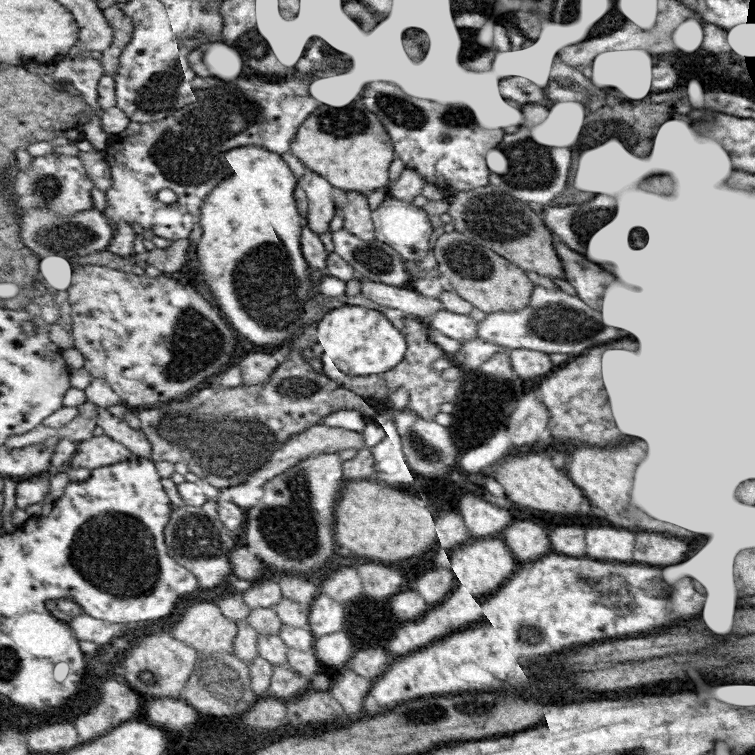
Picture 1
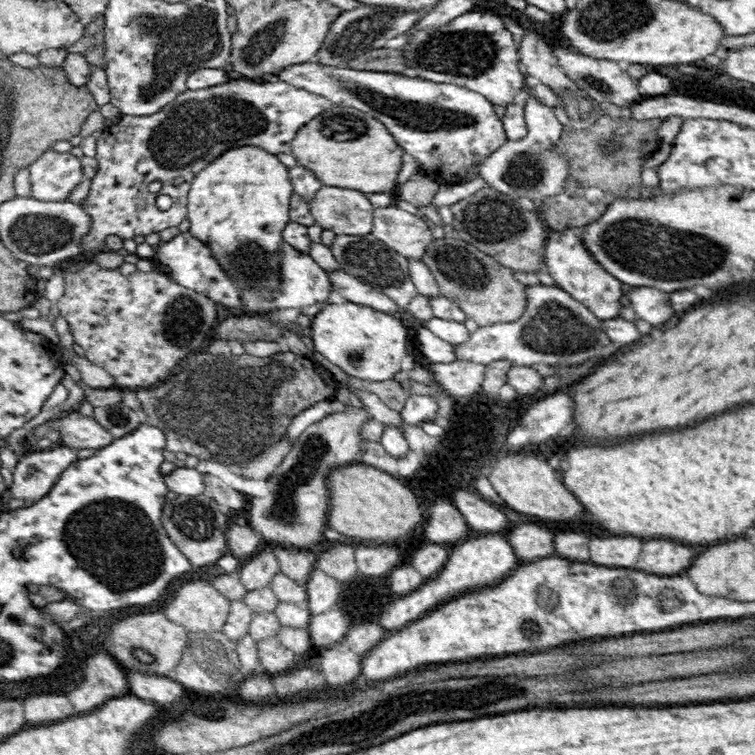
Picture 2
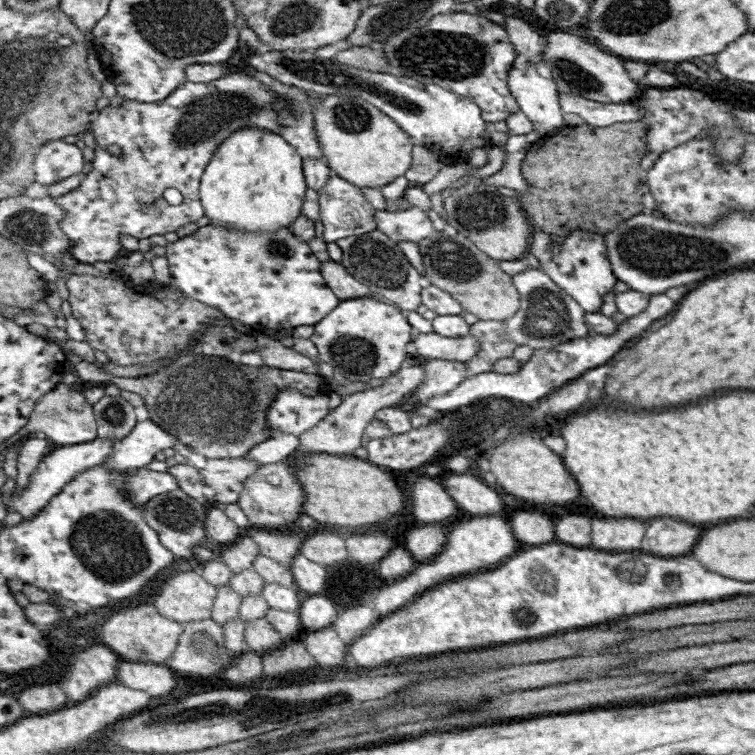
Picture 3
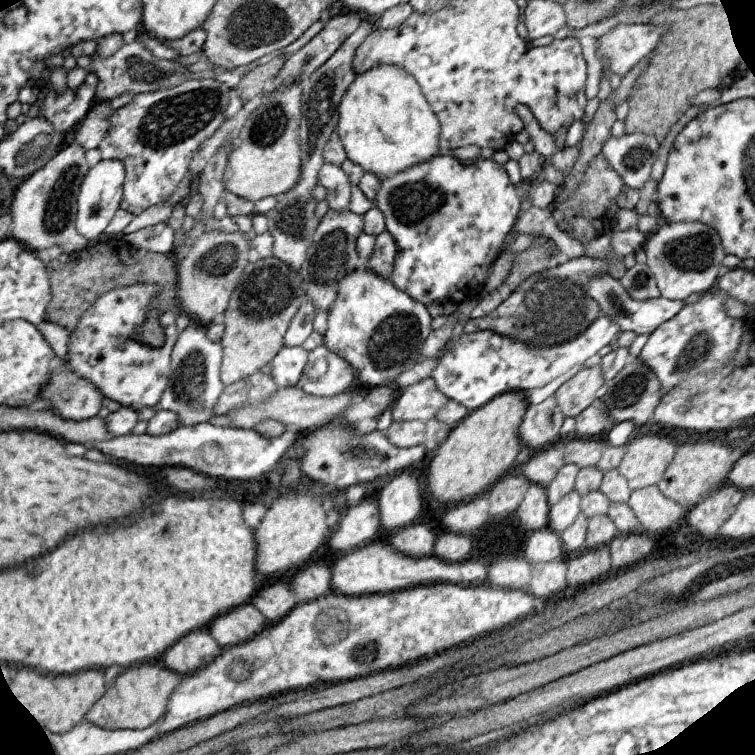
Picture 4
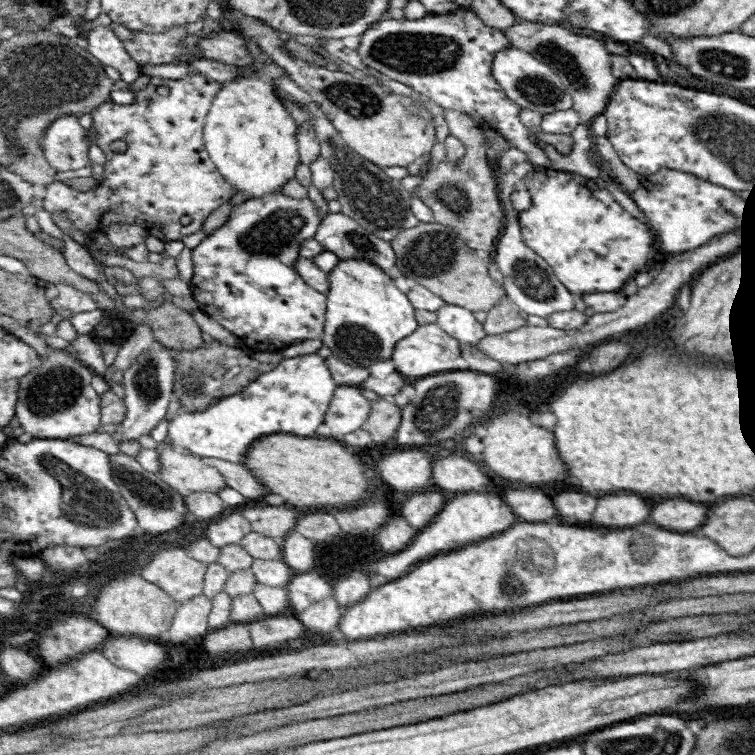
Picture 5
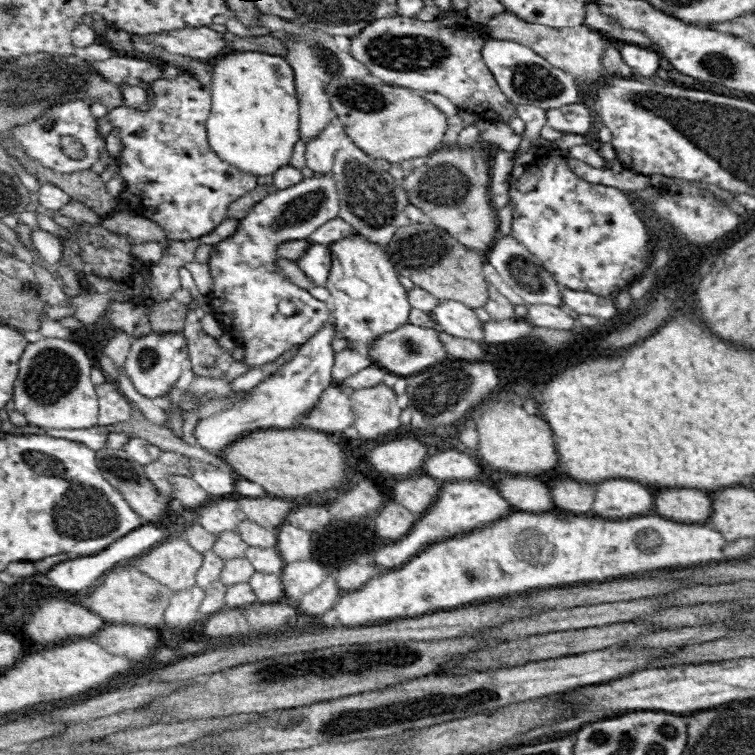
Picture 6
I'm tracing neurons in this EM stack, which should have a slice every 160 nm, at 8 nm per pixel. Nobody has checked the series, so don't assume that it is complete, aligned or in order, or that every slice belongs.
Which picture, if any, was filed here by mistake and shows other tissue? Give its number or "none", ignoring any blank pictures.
none

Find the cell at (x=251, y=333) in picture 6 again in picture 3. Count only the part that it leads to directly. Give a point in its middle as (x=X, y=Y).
(x=264, y=281)

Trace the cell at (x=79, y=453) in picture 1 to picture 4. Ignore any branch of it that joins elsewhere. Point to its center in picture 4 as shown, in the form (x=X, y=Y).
(x=680, y=261)

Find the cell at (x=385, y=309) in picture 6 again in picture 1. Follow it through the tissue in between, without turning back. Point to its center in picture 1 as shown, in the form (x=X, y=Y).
(x=358, y=340)

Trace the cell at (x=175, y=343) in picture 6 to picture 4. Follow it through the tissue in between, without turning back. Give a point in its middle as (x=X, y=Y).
(x=643, y=317)

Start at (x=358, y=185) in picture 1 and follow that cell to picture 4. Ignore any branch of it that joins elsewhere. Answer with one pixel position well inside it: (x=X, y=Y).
(x=264, y=161)

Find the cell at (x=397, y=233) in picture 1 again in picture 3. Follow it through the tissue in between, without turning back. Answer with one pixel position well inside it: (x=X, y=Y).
(x=415, y=225)

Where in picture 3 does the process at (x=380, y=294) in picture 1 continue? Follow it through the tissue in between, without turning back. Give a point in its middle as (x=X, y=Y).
(x=343, y=283)

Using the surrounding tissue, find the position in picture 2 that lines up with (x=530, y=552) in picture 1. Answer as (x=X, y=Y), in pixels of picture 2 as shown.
(x=534, y=564)

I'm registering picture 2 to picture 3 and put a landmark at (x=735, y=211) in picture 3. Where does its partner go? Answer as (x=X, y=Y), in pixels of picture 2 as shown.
(x=734, y=207)

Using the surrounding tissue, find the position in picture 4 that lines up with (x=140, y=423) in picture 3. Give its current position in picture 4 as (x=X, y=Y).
(x=621, y=311)

